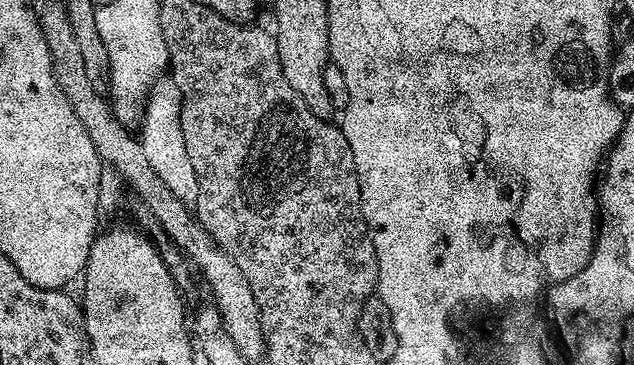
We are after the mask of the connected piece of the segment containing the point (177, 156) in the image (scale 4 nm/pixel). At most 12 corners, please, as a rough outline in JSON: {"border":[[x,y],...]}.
{"border":[[153,81],[138,137],[150,168],[195,207],[198,172],[182,136],[180,93]]}

